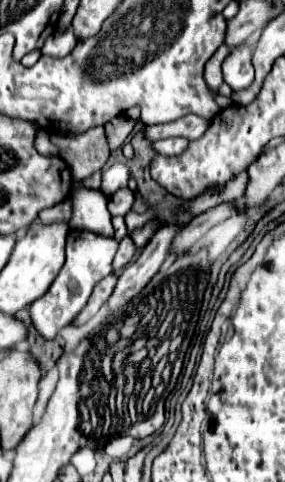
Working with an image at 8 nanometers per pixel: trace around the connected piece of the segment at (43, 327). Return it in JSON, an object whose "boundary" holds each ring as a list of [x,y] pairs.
{"boundary":[[[70,230],[66,238],[66,264],[62,266],[60,274],[52,282],[50,290],[30,304],[30,316],[36,330],[46,338],[52,340],[64,326],[72,324],[72,320],[80,314],[86,306],[94,286],[112,272],[112,260],[118,250],[118,240],[100,236],[94,232],[84,230]]]}

